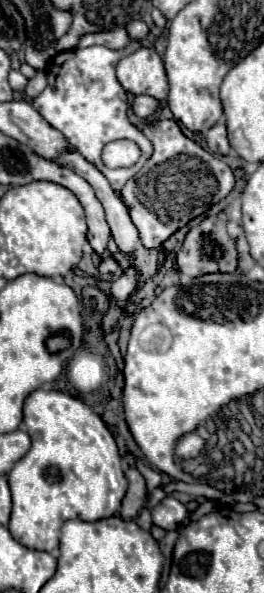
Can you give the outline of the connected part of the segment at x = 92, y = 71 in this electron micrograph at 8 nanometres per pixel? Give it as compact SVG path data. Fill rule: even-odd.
M130 39L130 43L118 51L112 51L112 49L102 47L102 45L94 45L94 47L58 53L46 67L48 87L32 101L34 109L52 127L62 131L64 137L70 141L70 145L74 145L90 163L94 163L102 171L102 175L110 181L110 185L116 193L120 193L120 189L126 185L126 181L132 179L140 171L142 163L146 163L146 159L150 157L150 141L142 135L142 131L138 131L128 121L128 115L126 115L128 97L116 79L118 61L122 57L134 53L140 47L142 47L140 41ZM116 139L130 139L130 141L140 145L142 155L140 155L136 165L126 167L126 169L108 169L102 163L102 159L100 159L102 147L110 141L116 141Z

